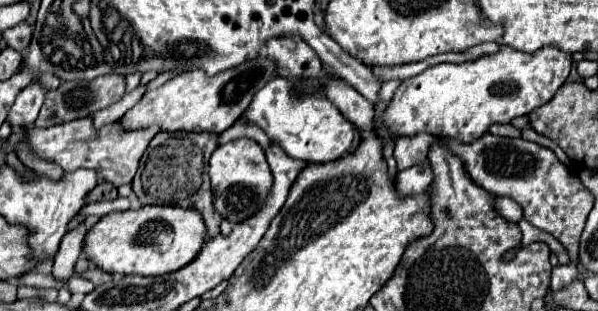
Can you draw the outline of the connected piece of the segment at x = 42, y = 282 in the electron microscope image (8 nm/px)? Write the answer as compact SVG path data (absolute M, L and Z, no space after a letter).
M53 262L40 263L37 267L21 277L23 285L29 287L55 287L61 289L65 285L65 281L57 281L52 275Z

